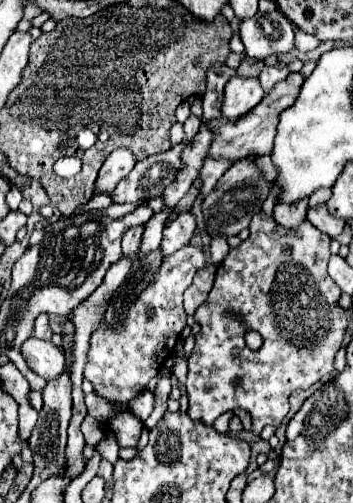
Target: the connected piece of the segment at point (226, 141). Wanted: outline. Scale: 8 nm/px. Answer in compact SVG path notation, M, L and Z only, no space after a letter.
M290 73L284 81L276 83L272 87L272 91L246 115L242 115L236 121L210 121L210 129L214 131L214 141L210 147L210 157L224 157L230 161L238 161L244 157L260 157L272 151L274 145L274 135L276 135L276 125L278 125L278 117L284 109L290 107L290 103L296 101L300 87L304 83L302 73Z

